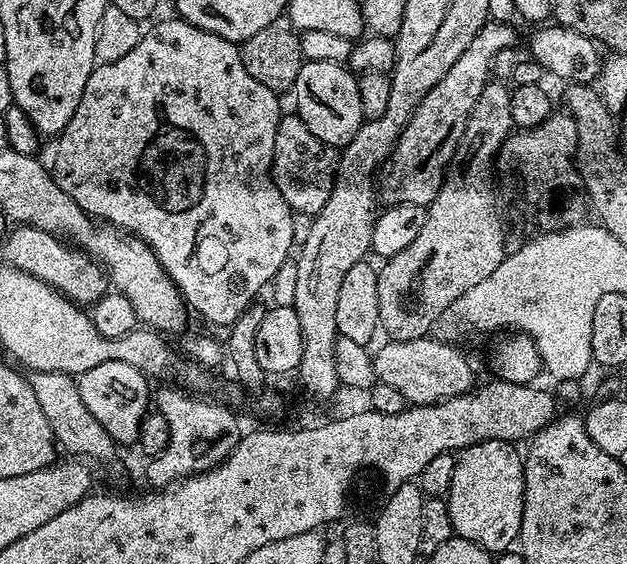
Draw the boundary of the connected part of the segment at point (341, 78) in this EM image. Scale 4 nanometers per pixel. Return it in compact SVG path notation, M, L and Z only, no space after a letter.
M305 61L297 70L291 88L291 95L297 98L296 114L323 141L334 149L346 147L361 127L363 116L359 105L357 75L346 64L335 61Z

